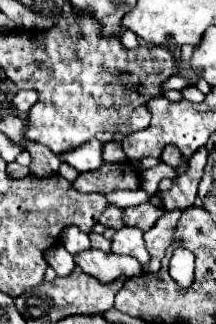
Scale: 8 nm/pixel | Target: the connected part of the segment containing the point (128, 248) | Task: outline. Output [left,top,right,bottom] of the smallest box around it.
[111,226,149,264]

